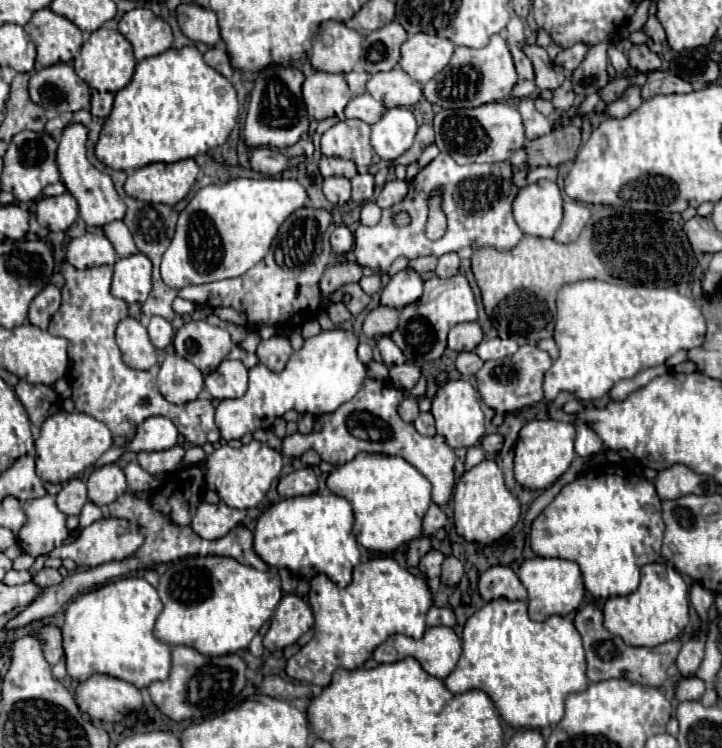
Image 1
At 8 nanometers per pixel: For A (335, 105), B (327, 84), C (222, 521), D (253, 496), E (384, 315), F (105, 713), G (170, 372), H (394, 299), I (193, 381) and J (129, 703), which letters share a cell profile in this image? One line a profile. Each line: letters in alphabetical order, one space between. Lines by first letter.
A B
C
D
E
F J
G I
H

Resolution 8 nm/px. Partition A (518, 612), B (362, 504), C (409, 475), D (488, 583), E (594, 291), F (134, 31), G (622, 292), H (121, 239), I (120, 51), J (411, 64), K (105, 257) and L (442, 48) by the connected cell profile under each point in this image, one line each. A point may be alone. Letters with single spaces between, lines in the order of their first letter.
A
B C
D
E G
F
H
I
J L
K

